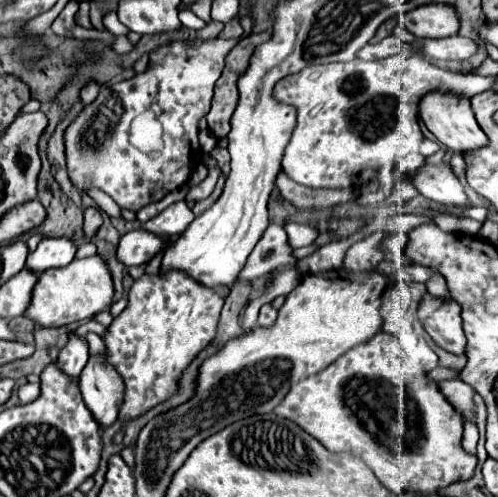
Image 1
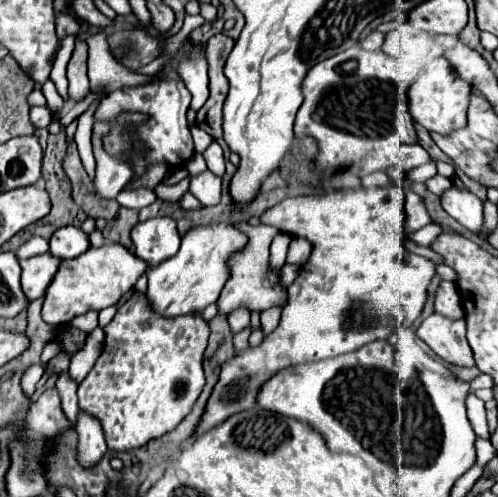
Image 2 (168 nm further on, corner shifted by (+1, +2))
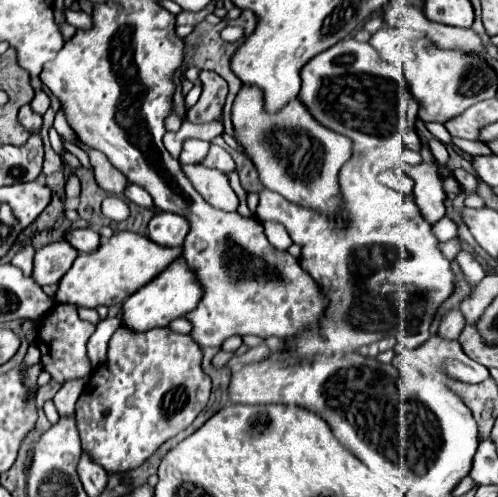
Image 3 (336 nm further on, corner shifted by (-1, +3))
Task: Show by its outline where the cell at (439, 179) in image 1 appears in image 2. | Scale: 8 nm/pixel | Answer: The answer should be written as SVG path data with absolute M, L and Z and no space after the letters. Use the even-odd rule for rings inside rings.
M452 185L440 197L442 209L468 231L482 231L482 201L466 187Z

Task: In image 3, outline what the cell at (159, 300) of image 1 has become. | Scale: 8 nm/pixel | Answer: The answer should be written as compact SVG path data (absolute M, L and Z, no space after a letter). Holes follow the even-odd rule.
M118 328L110 340L110 348L108 348L108 360L98 366L94 372L92 372L92 378L90 382L86 384L84 392L80 394L78 402L76 402L76 428L78 428L78 434L80 434L80 442L82 442L82 452L90 456L90 460L94 460L96 464L104 466L104 470L108 474L124 474L124 472L130 472L134 468L138 468L144 460L148 460L166 440L170 440L172 436L176 436L178 432L182 432L184 428L188 428L194 418L202 412L202 408L206 406L208 402L208 396L210 396L210 378L202 372L200 368L200 362L202 362L202 350L198 348L198 344L188 336L188 334L176 334L176 332L170 332L168 328L152 328L148 332L142 332L142 334L136 334L136 332L130 332L126 328Z

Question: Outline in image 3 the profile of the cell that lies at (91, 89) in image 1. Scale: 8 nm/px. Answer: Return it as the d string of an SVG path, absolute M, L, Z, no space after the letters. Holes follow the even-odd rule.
M70 176L66 184L66 206L76 208L78 206L78 196L80 196L80 182L76 176Z

